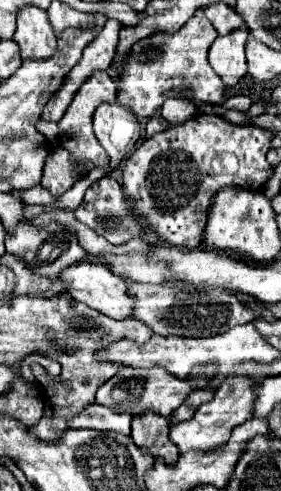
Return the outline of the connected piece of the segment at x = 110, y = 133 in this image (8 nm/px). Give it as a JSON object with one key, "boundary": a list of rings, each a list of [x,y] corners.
{"boundary":[[[102,103],[94,113],[94,131],[100,145],[106,149],[110,163],[104,169],[92,169],[88,175],[88,183],[94,183],[106,173],[114,171],[122,163],[122,159],[128,157],[128,153],[140,139],[140,123],[136,115],[122,105]]]}

